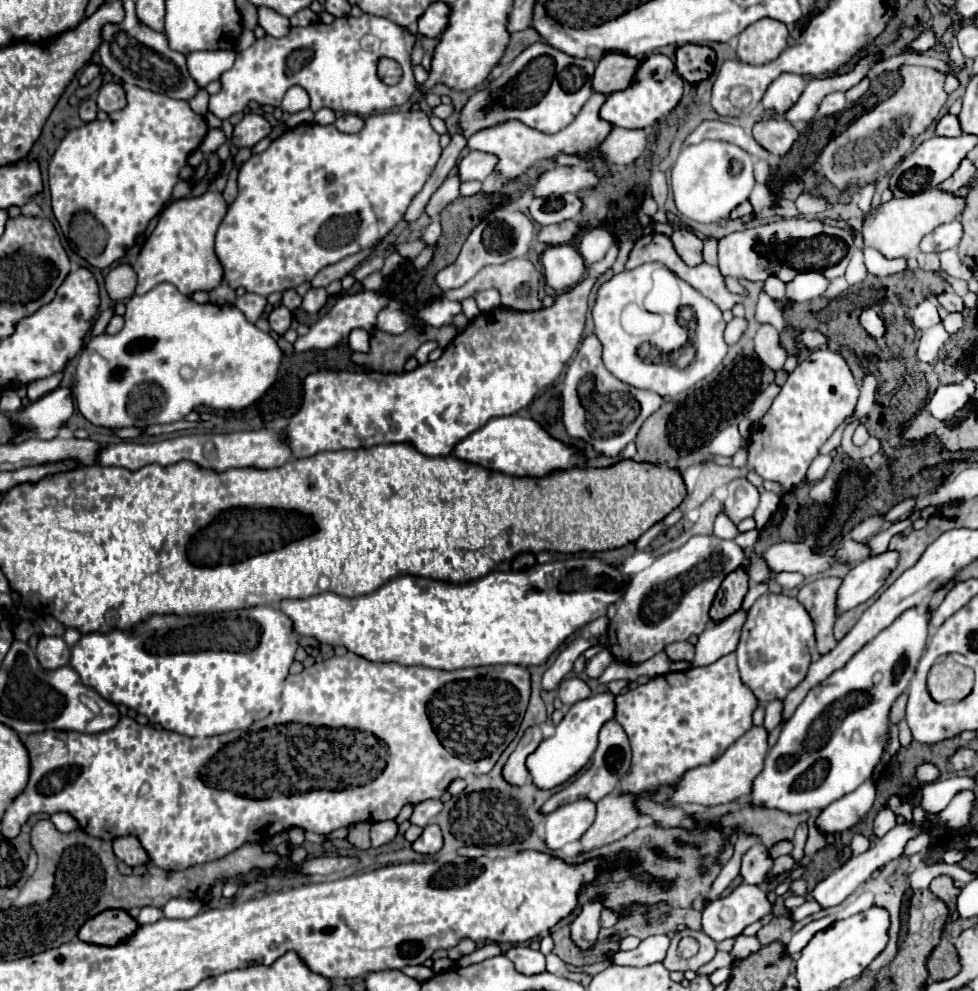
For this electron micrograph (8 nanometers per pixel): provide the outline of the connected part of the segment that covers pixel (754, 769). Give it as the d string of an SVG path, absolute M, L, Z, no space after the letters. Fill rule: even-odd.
M752 727L710 765L700 765L696 769L686 771L676 783L676 787L670 789L670 801L676 805L682 805L682 803L722 805L748 795L752 789L752 781L762 771L764 757L768 753L766 739L768 739L768 733L764 731L764 727Z

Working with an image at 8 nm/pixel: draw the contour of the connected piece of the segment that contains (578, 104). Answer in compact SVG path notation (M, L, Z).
M534 43L526 47L500 77L490 81L488 87L478 89L468 97L460 111L458 127L466 139L482 129L514 119L542 133L558 133L574 121L576 113L592 95L590 81L594 67L596 65L590 59L574 59L544 43Z

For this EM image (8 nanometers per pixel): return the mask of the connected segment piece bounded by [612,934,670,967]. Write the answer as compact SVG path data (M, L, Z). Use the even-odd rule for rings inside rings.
M665 934L648 937L640 943L638 949L634 951L620 951L612 955L612 961L616 965L632 965L632 967L644 967L652 965L656 961L664 961L666 953L670 947L670 939Z

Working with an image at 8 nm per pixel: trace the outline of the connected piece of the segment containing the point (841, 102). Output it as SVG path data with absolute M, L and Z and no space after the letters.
M834 91L834 93L828 93L822 103L820 103L820 109L816 113L816 119L822 119L822 117L828 117L828 115L834 115L834 113L840 113L846 109L846 99L844 99L844 93L842 91Z

